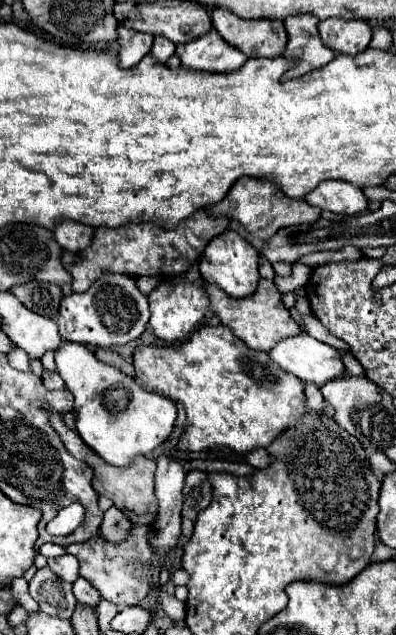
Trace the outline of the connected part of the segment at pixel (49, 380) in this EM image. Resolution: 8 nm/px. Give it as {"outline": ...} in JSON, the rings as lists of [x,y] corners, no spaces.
{"outline":[[[43,371],[42,380],[43,380],[44,386],[49,391],[65,388],[64,381],[61,379],[61,376],[57,371],[55,372]]]}

